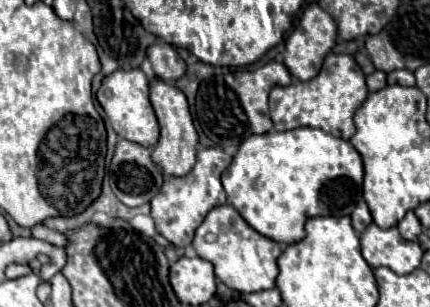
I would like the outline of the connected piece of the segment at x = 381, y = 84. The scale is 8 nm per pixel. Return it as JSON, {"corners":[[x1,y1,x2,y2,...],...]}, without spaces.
{"corners":[[376,70,374,74,366,76,366,84,368,84,368,90,370,90,370,92,376,92,376,90,386,88,386,72]]}

